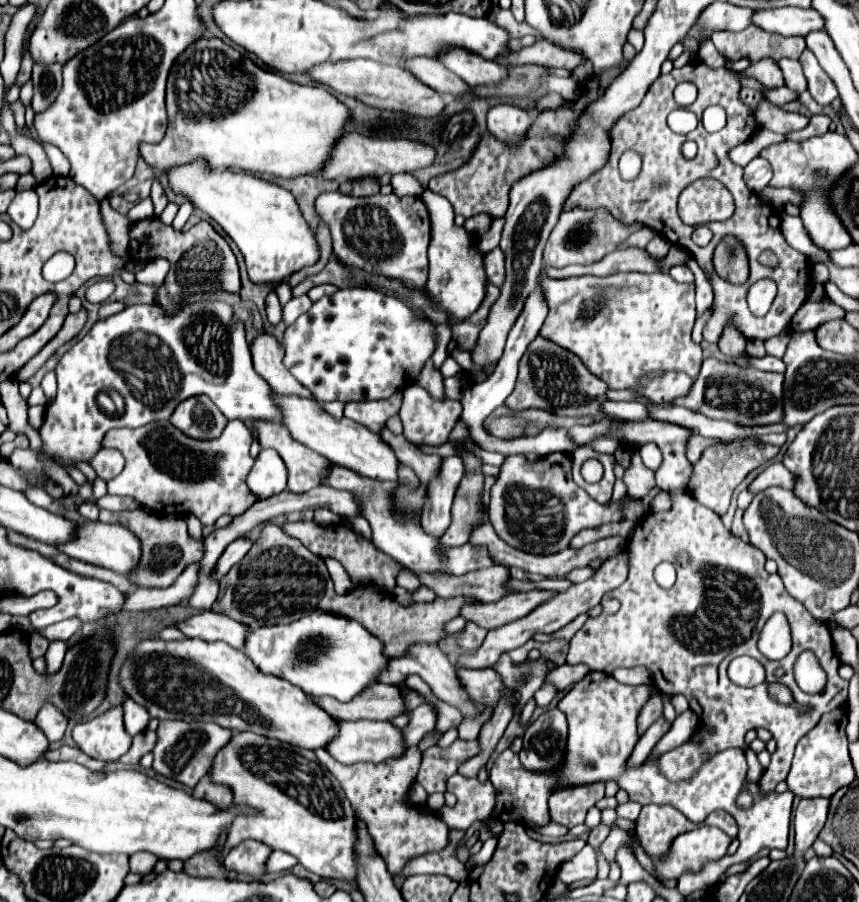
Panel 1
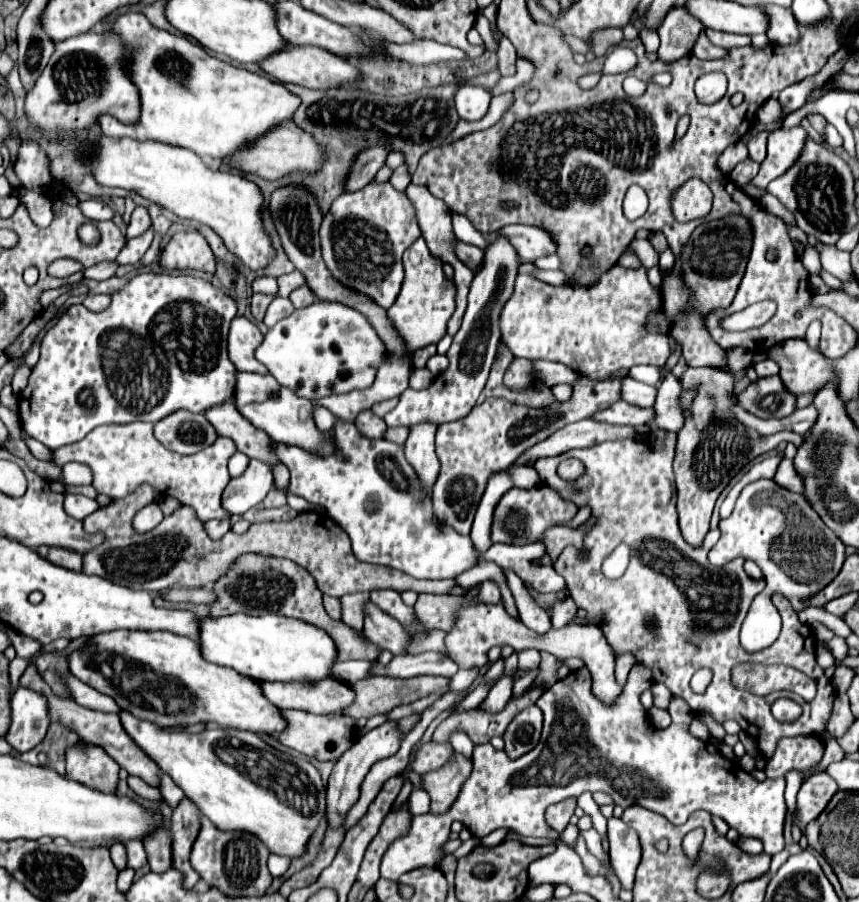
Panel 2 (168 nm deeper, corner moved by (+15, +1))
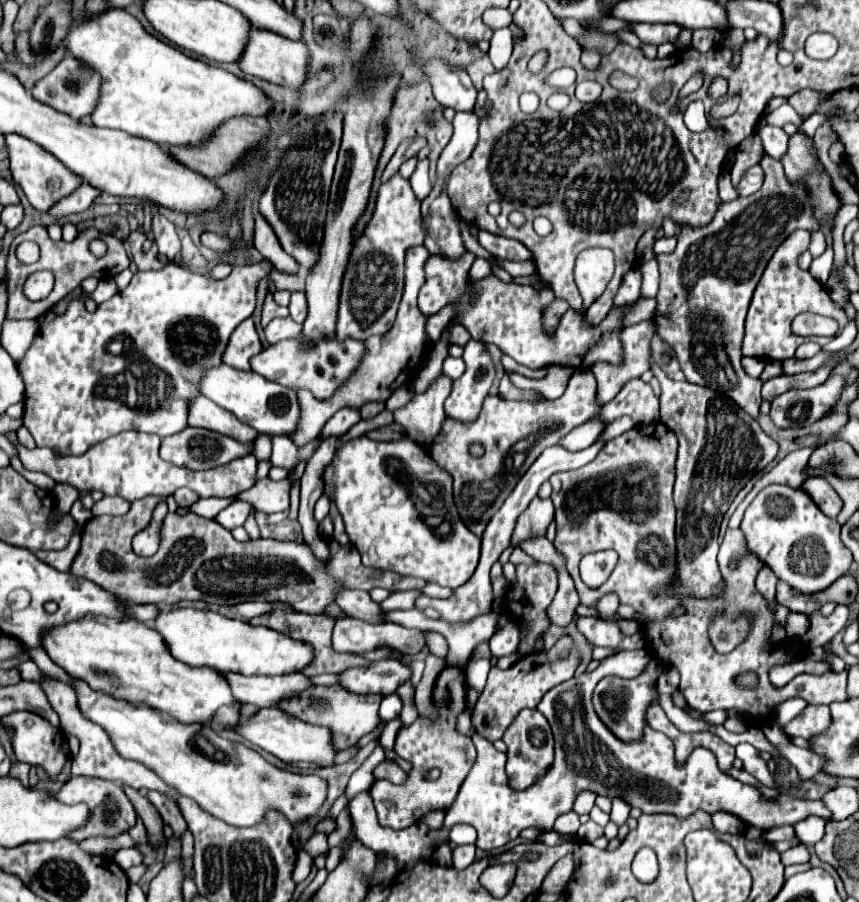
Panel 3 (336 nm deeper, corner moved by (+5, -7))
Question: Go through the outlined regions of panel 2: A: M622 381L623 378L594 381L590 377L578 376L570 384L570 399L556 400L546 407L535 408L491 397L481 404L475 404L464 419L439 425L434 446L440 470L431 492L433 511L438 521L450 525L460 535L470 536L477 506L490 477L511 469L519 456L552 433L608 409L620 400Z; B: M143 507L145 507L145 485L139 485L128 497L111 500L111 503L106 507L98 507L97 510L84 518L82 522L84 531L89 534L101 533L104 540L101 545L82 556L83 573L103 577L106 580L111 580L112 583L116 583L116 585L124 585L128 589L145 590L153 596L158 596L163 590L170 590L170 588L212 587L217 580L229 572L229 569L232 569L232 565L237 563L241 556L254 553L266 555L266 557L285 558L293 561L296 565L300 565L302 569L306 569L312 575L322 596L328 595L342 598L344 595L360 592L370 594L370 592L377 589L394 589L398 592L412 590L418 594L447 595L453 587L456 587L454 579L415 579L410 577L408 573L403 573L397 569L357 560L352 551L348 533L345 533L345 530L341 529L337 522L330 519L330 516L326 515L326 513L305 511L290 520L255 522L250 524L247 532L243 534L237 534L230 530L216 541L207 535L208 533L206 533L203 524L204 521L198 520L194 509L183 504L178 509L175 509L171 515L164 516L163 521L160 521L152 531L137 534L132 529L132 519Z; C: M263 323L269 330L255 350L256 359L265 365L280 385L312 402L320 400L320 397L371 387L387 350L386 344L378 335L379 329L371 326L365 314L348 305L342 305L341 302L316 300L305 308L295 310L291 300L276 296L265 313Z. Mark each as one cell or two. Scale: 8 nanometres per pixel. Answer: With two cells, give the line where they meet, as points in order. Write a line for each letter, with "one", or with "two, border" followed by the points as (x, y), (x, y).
A: one
B: one
C: two, border (295, 310), (281, 318), (269, 329)

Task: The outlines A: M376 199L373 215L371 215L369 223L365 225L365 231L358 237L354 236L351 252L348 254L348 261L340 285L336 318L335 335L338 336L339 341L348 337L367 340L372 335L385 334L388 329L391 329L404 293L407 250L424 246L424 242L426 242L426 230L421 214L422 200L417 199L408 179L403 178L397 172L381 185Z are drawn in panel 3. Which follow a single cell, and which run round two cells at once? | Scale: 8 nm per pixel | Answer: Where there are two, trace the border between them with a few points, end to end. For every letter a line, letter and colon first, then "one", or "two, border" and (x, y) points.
A: one

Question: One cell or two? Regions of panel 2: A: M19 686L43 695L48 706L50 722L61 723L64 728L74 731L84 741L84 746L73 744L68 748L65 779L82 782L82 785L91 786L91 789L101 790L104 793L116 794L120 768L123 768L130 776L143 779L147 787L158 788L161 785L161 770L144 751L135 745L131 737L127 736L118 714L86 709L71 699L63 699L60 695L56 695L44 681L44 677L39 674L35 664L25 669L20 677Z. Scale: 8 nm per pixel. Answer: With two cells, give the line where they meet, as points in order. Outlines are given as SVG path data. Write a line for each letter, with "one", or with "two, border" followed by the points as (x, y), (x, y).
A: two, border (84, 744), (90, 743), (100, 746), (120, 767)

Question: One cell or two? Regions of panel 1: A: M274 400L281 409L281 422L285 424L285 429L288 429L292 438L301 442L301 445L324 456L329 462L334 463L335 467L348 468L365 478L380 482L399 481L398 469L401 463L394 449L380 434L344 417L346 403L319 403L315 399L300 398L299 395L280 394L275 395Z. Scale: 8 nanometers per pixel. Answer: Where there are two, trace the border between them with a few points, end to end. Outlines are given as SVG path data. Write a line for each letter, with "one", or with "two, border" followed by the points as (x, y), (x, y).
A: two, border (321, 403), (320, 406), (334, 417), (343, 417)

